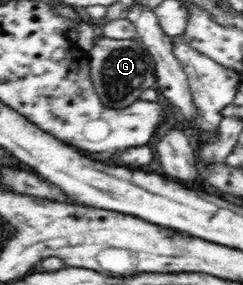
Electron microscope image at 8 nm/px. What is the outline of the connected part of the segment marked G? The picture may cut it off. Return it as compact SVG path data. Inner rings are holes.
M101 37L89 52L89 72L97 95L111 109L129 107L140 99L142 91L155 87L153 58L139 39L109 39Z

